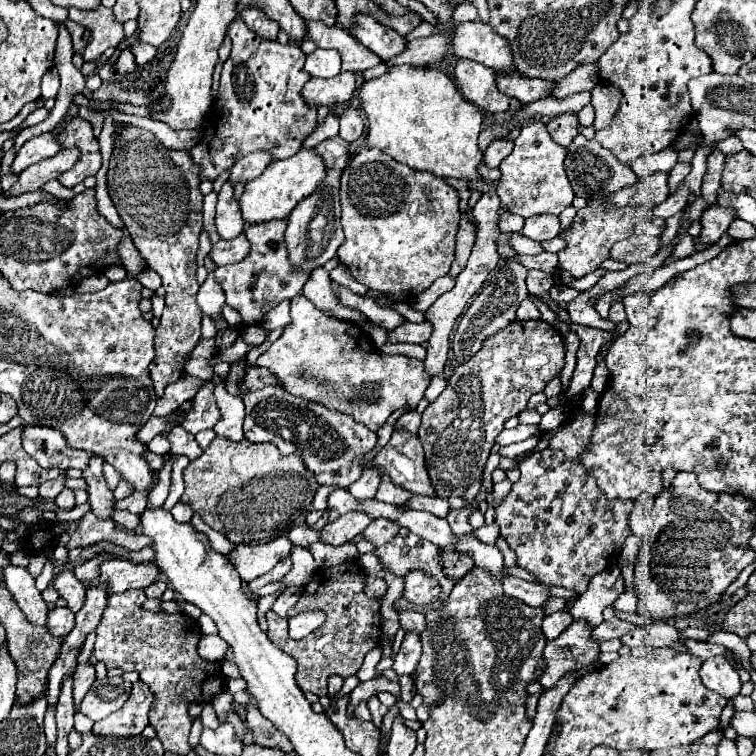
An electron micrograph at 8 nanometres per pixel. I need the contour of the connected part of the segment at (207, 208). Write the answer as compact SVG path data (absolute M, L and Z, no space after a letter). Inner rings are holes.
M212 190L210 194L204 196L204 230L210 234L212 244L218 242L218 234L216 234L216 226L214 226L214 208L216 208L216 192Z

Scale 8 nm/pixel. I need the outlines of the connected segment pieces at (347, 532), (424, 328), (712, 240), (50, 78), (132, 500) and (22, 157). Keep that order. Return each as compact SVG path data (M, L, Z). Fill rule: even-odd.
M350 512L350 514L340 516L334 522L328 522L320 530L320 540L324 544L342 546L342 544L350 542L354 536L358 536L368 524L370 524L370 518L366 518L366 514L362 514L362 512Z
M408 320L402 322L402 326L394 328L388 332L388 342L412 342L412 344L422 344L428 341L432 334L432 326L430 322L420 322L420 324L412 324Z
M718 206L708 208L700 218L702 232L700 232L700 236L694 238L694 252L700 252L700 250L716 244L732 220L734 220L734 214L730 214L730 210L718 208Z
M50 68L44 78L42 78L42 100L48 100L48 98L54 98L58 94L58 88L60 88L60 76L58 76L58 70L56 68Z
M132 492L128 498L118 500L114 508L116 508L116 510L128 510L128 512L132 512L132 514L140 514L140 512L146 508L146 502L148 502L146 492L144 492L144 494L142 494L142 492Z
M46 132L42 136L36 136L32 140L28 140L16 154L12 166L10 166L10 174L20 174L22 170L26 170L28 166L52 158L54 154L60 152L58 142L52 138L56 132Z

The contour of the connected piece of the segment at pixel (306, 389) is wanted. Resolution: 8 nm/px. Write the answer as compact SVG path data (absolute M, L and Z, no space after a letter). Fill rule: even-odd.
M308 298L292 300L292 324L256 362L268 368L286 392L304 396L330 410L346 412L372 432L378 432L388 416L402 406L416 408L430 384L424 364L408 356L380 354L368 336L350 322L332 320Z

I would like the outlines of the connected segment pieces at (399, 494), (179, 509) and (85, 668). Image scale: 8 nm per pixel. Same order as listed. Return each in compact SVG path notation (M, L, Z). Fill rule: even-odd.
M382 474L382 484L380 484L378 494L376 494L376 498L378 498L378 500L400 506L400 504L404 504L410 496L412 496L412 494L408 494L408 492L406 492L406 490L402 490L400 486L392 484L392 482L390 482L390 478Z
M178 502L174 508L172 508L172 518L176 520L176 522L190 522L190 518L192 518L192 508L188 506L188 504L184 504L184 502Z
M92 662L78 664L74 670L74 704L78 708L78 702L82 702L86 690L90 690L92 682L96 680L96 670Z

